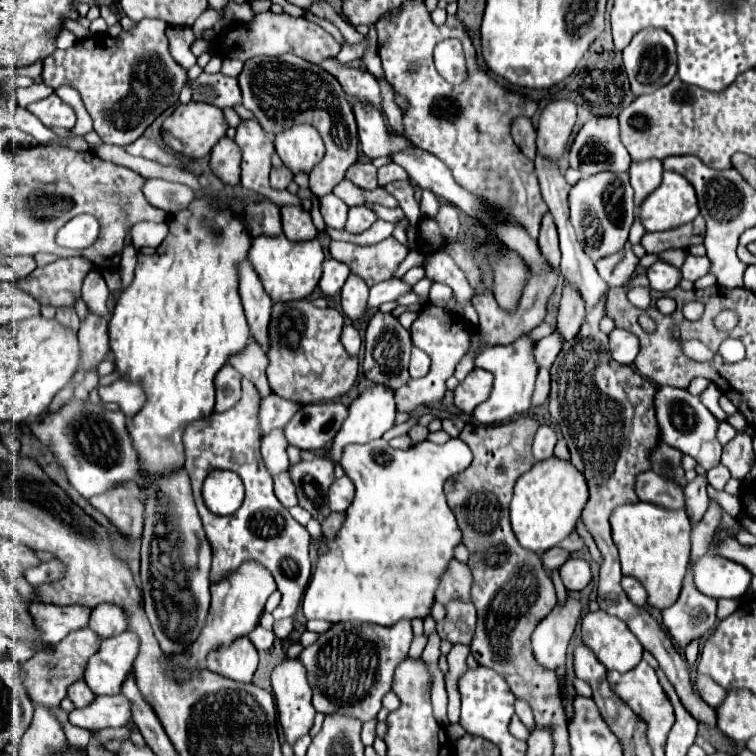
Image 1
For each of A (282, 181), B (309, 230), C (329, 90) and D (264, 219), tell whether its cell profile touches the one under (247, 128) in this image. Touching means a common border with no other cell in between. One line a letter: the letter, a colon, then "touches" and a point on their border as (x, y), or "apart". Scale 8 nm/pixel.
A: touches (270, 183)
B: touches (290, 204)
C: touches (263, 128)
D: touches (271, 201)

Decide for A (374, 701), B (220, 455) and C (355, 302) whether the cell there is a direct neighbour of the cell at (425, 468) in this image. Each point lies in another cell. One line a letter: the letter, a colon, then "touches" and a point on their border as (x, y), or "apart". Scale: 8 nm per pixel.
A: touches (372, 622)
B: touches (304, 591)
C: apart

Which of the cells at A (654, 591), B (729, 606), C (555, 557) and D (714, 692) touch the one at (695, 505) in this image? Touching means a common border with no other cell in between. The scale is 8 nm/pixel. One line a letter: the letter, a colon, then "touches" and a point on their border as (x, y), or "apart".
A: touches (688, 517)
B: apart
C: apart
D: apart

